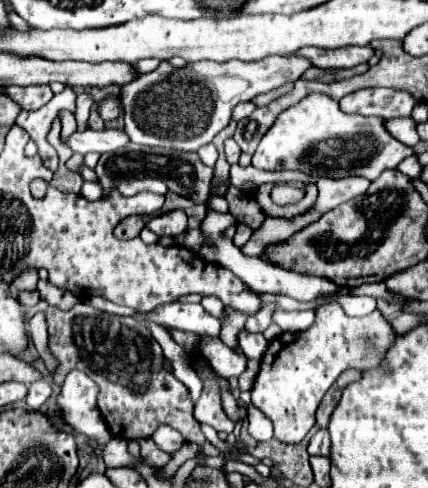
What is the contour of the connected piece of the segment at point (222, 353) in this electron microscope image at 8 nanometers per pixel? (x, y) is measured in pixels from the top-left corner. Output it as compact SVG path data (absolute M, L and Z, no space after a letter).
M204 336L200 342L200 354L204 354L208 364L220 376L240 376L248 366L248 358L244 354L234 354L234 350L224 346L220 338Z

